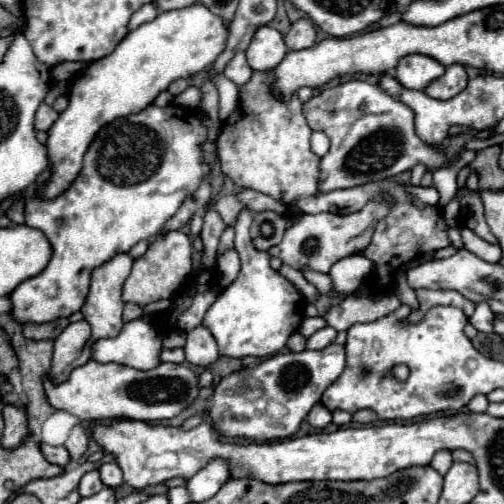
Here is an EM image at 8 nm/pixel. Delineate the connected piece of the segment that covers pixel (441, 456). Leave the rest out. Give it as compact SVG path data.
M446 450L436 452L436 456L432 458L430 466L432 466L434 470L438 470L438 472L444 476L444 474L450 470L450 466L452 466L452 456L450 456L450 452L446 452Z

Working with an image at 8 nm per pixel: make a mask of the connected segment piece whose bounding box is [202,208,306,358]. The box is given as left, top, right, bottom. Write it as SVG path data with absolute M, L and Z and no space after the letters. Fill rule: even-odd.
M242 210L238 216L236 230L236 252L242 260L238 278L222 290L216 302L208 308L204 316L204 326L212 332L218 342L222 356L244 358L244 356L272 356L286 346L286 340L292 332L298 330L304 316L304 298L300 292L276 270L270 268L270 256L252 246L248 228L250 228L250 210ZM302 302L302 304L300 304Z

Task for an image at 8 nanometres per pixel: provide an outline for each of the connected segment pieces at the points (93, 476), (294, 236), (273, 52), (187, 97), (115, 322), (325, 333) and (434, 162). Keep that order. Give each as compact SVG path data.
M94 470L94 472L88 472L88 474L82 476L80 486L78 486L78 492L80 492L80 496L92 496L92 494L100 492L102 488L104 488L104 484L100 482L98 470Z
M376 198L372 202L368 202L364 206L364 210L354 212L354 214L332 214L332 212L320 212L320 214L304 214L296 224L292 224L286 234L284 240L280 244L276 244L274 248L268 250L270 256L280 258L284 264L302 270L302 268L310 268L314 272L322 272L328 274L330 268L352 254L364 252L372 240L374 228L378 224L378 220L382 216L386 216L388 212L388 204L382 202L382 198Z
M262 26L252 38L246 50L246 58L252 70L268 72L268 70L274 70L284 60L286 52L288 52L288 46L284 44L282 34L270 26Z
M190 86L190 88L186 88L182 94L178 94L174 98L174 104L182 106L182 108L196 108L198 100L200 100L200 90L194 88L194 86Z
M118 254L112 260L108 260L104 266L100 266L92 272L90 292L88 292L88 298L82 306L84 320L92 326L92 338L90 338L92 344L102 340L102 338L116 338L124 328L124 320L122 320L124 302L122 302L122 296L120 296L120 286L128 278L128 274L132 270L132 262L134 260L128 254Z
M324 326L324 328L320 328L316 334L312 334L312 336L308 338L308 348L310 348L310 350L322 350L322 348L326 348L328 344L332 344L334 338L336 338L336 330L330 328L330 326Z
M348 80L322 90L304 104L304 116L312 130L320 130L330 138L330 150L320 160L320 192L384 180L412 170L416 164L424 164L430 170L444 166L446 156L416 136L412 110L400 100L394 106L394 98L376 84Z

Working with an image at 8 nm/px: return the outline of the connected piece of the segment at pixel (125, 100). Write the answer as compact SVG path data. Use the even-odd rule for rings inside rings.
M202 4L160 12L152 22L128 32L110 56L92 62L74 78L68 94L68 108L52 124L44 144L52 174L38 188L22 192L22 196L38 196L42 200L62 196L76 180L82 168L82 158L102 126L116 118L142 112L160 92L168 90L174 80L190 78L210 68L222 54L226 36L228 28L208 8L202 8Z

